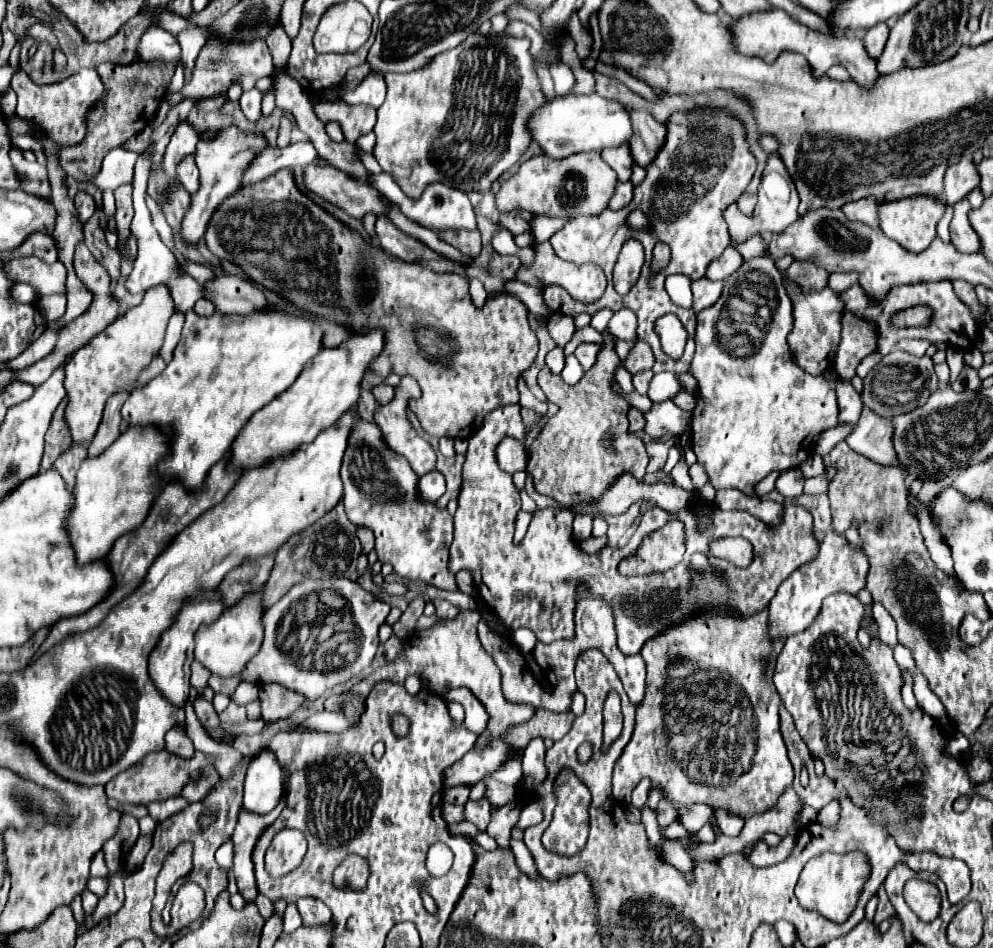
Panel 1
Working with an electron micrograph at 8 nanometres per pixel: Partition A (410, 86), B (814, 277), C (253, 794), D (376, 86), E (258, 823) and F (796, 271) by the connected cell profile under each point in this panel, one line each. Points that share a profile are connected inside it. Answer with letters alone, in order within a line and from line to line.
A
B F
C
D
E

